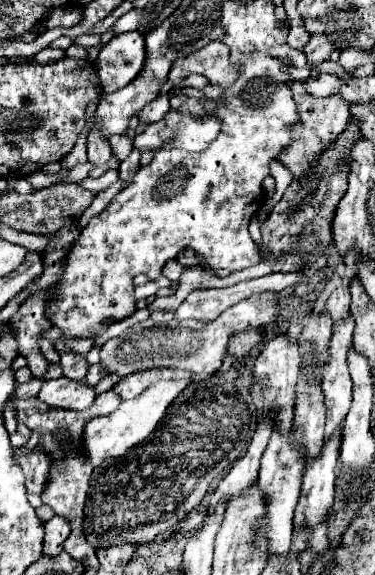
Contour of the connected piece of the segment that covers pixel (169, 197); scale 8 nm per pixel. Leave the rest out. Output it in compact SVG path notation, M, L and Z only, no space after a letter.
M263 53L245 55L245 57L243 57L241 77L239 77L233 85L229 85L229 87L223 87L223 85L209 85L209 87L205 87L205 89L201 91L201 93L203 93L205 97L209 97L209 99L219 99L219 101L221 101L219 105L213 105L213 103L205 103L205 105L203 105L203 103L199 103L199 101L195 101L195 99L189 99L189 101L181 107L181 109L185 109L185 111L191 111L193 115L201 115L201 113L205 113L205 111L215 113L215 115L223 121L223 129L221 129L221 135L217 137L217 141L213 141L211 147L209 147L207 151L203 151L203 153L187 153L187 151L175 149L175 147L171 147L171 145L163 145L163 149L155 153L153 161L151 161L147 167L141 167L141 169L135 173L135 177L133 177L133 181L129 183L129 187L125 187L119 195L115 195L115 199L113 199L97 217L93 217L93 219L89 221L89 225L81 231L81 235L77 237L77 241L71 245L71 251L69 251L69 255L67 255L67 259L65 259L65 273L63 273L63 277L51 287L51 291L55 293L55 297L51 299L51 305L47 305L47 319L51 321L53 327L59 327L59 329L63 331L63 339L65 339L65 341L67 341L67 339L85 339L85 337L89 337L91 333L103 329L105 325L111 325L111 323L115 323L115 321L121 321L121 319L129 317L131 311L133 311L133 277L139 275L139 273L145 273L149 279L161 277L163 265L165 265L169 259L175 259L181 249L195 249L195 251L199 251L199 253L205 257L205 261L207 261L207 265L209 265L211 269L239 271L239 269L257 265L257 263L261 261L261 259L259 259L259 257L261 257L261 255L259 255L259 249L257 249L255 241L251 239L247 227L249 227L249 221L251 221L253 213L259 209L259 203L261 203L261 197L263 197L263 187L261 187L261 183L263 183L263 179L269 175L269 163L291 143L291 125L297 123L295 101L293 101L291 89L289 89L289 85L287 85L287 83L291 81L291 77L285 73L285 67L287 67L287 63L283 63L283 61L279 61L279 59L265 57Z

